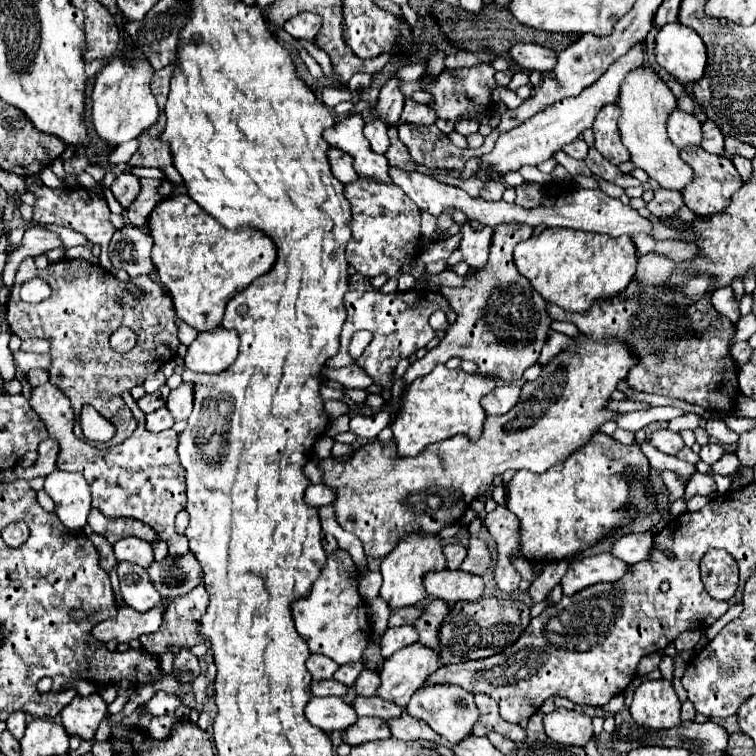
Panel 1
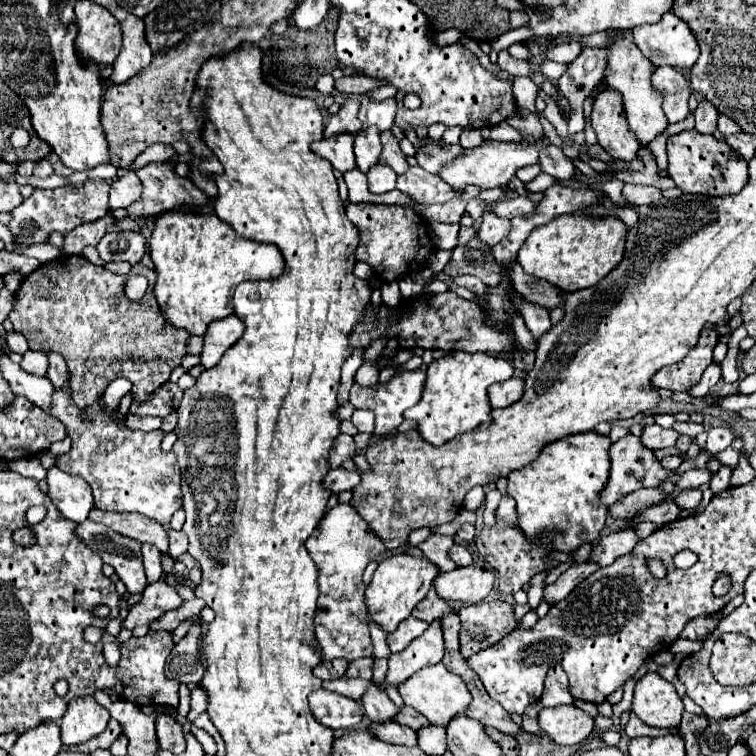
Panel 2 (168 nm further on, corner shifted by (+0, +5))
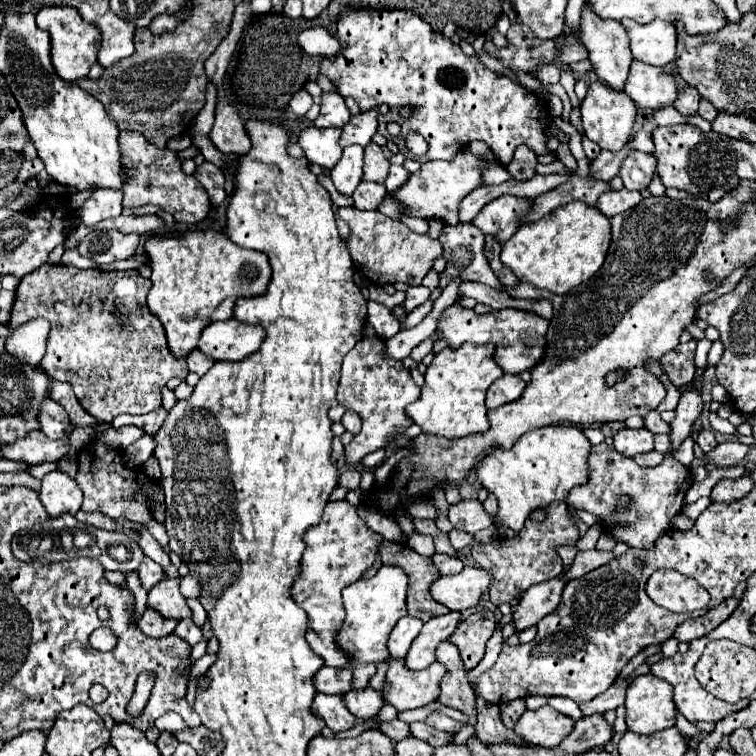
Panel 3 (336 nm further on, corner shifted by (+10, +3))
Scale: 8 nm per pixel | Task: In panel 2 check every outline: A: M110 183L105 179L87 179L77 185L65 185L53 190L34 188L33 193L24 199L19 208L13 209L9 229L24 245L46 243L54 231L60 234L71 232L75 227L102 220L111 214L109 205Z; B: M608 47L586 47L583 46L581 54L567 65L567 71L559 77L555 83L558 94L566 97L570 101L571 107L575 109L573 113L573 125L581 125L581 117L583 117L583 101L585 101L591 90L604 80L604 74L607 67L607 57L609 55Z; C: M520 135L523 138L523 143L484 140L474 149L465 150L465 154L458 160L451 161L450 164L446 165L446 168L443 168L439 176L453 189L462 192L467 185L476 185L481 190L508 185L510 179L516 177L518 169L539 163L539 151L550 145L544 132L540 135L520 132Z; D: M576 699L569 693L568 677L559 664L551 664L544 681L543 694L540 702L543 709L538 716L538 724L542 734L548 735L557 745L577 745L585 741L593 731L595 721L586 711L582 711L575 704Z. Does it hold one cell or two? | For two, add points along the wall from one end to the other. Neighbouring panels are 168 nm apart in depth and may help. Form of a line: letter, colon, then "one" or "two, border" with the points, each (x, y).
A: one
B: one
C: one
D: two, border (573, 704), (563, 703), (544, 707)

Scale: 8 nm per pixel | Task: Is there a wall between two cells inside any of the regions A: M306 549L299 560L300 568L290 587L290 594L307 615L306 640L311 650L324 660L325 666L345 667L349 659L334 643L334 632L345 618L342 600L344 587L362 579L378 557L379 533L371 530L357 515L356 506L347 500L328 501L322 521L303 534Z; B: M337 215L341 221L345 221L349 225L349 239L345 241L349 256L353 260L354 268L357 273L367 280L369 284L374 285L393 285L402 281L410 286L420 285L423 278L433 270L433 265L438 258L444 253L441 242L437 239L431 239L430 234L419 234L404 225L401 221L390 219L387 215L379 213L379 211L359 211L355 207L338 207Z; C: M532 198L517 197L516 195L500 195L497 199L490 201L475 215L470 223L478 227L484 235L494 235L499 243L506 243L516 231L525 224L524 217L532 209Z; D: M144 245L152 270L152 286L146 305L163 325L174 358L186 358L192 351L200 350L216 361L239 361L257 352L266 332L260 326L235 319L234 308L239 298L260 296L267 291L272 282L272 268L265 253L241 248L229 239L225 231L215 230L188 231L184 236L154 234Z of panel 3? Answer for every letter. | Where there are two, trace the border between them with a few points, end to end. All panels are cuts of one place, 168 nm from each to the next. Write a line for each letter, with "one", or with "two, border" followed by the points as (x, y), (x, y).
A: one
B: one
C: one
D: two, border (233, 318), (211, 322), (200, 333), (197, 341), (198, 349)

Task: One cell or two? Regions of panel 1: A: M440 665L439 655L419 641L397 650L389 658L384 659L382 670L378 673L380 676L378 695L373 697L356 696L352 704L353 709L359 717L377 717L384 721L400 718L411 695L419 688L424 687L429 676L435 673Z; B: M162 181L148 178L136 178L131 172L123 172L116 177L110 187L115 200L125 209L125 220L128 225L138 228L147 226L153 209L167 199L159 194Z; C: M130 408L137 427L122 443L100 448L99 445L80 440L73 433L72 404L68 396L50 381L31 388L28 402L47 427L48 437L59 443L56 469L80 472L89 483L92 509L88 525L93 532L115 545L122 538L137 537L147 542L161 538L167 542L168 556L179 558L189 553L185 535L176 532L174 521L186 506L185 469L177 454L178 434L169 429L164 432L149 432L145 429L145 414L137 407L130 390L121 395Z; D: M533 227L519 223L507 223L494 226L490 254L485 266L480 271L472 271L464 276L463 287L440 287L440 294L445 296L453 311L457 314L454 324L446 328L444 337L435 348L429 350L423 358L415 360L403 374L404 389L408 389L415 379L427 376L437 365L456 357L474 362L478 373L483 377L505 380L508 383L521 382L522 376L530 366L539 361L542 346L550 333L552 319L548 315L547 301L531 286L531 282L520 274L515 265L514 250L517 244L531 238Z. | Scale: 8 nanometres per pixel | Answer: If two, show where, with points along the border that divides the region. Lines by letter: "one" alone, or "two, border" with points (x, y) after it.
A: two, border (378, 696), (391, 701), (403, 707)
B: two, border (140, 179), (139, 193), (125, 209)
C: two, border (92, 508), (96, 507), (105, 515), (133, 517), (144, 521), (160, 537)
D: one

